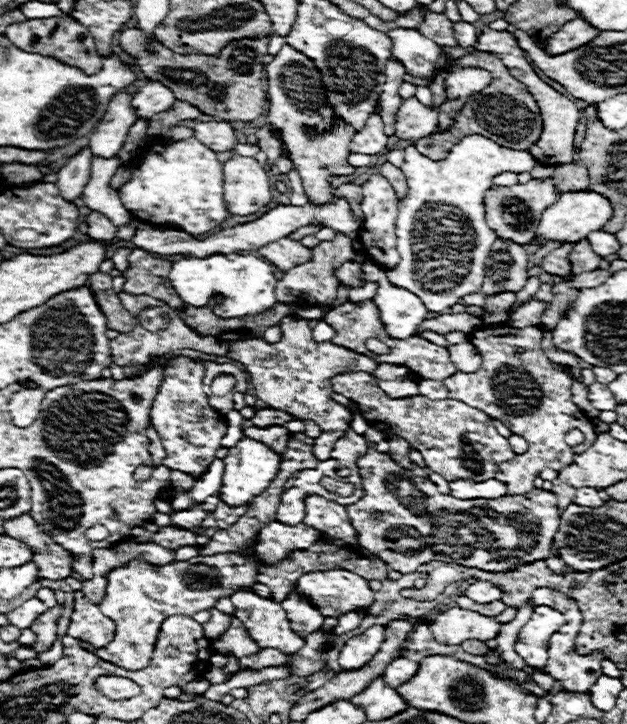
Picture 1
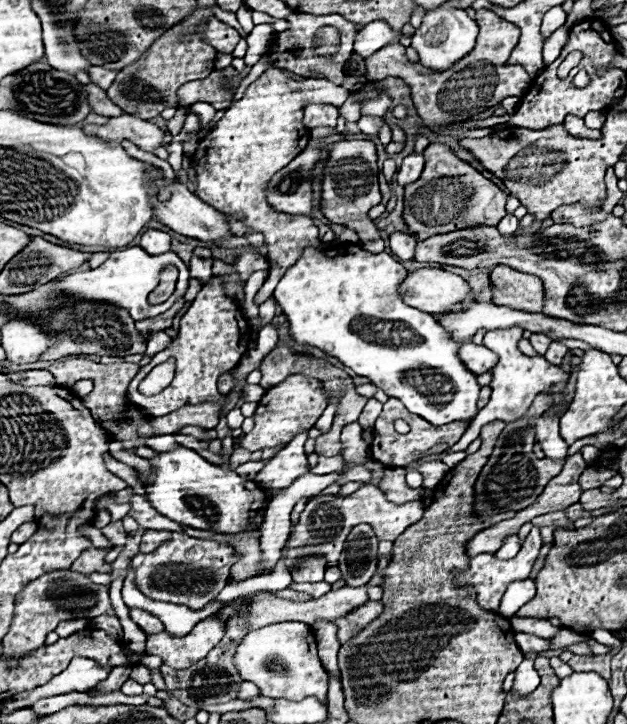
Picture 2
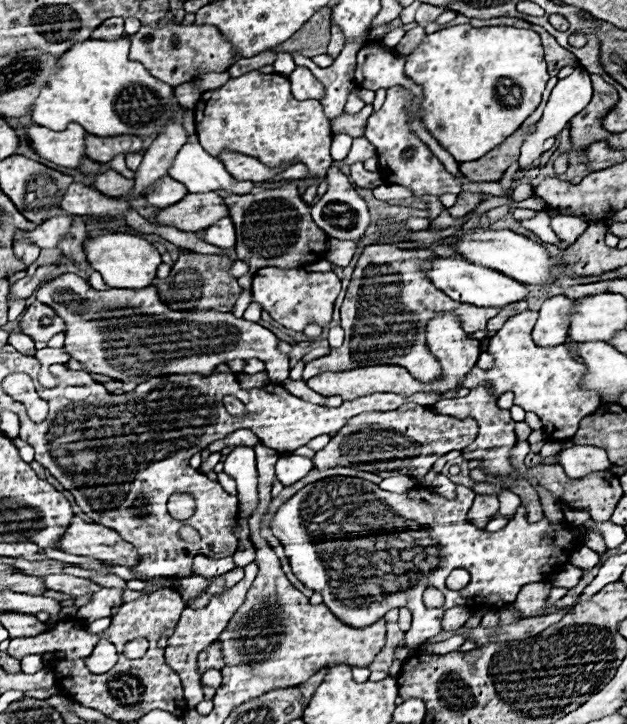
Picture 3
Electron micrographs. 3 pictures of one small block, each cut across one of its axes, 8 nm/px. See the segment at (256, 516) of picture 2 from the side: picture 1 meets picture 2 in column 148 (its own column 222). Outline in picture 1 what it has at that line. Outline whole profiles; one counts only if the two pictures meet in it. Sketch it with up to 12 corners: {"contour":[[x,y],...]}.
{"contour":[[242,438],[224,458],[220,500],[242,506],[280,470],[268,446]]}

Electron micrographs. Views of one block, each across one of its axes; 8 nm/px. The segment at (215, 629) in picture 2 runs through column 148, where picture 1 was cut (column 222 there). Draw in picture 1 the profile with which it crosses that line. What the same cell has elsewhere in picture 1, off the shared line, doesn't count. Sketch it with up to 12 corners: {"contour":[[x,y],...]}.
{"contour":[[238,618],[216,640],[216,654],[236,658],[260,652],[248,630]]}

